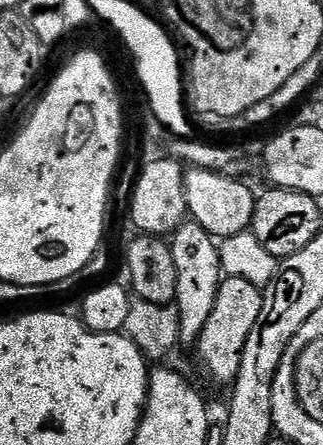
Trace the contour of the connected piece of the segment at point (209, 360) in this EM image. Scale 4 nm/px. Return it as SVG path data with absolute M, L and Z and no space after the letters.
M228 276L222 278L219 293L215 297L215 309L197 338L195 350L205 366L205 371L217 383L232 384L233 378L239 373L239 361L243 357L243 345L247 345L247 336L255 321L259 321L259 309L263 309L262 288L255 286L243 277Z

